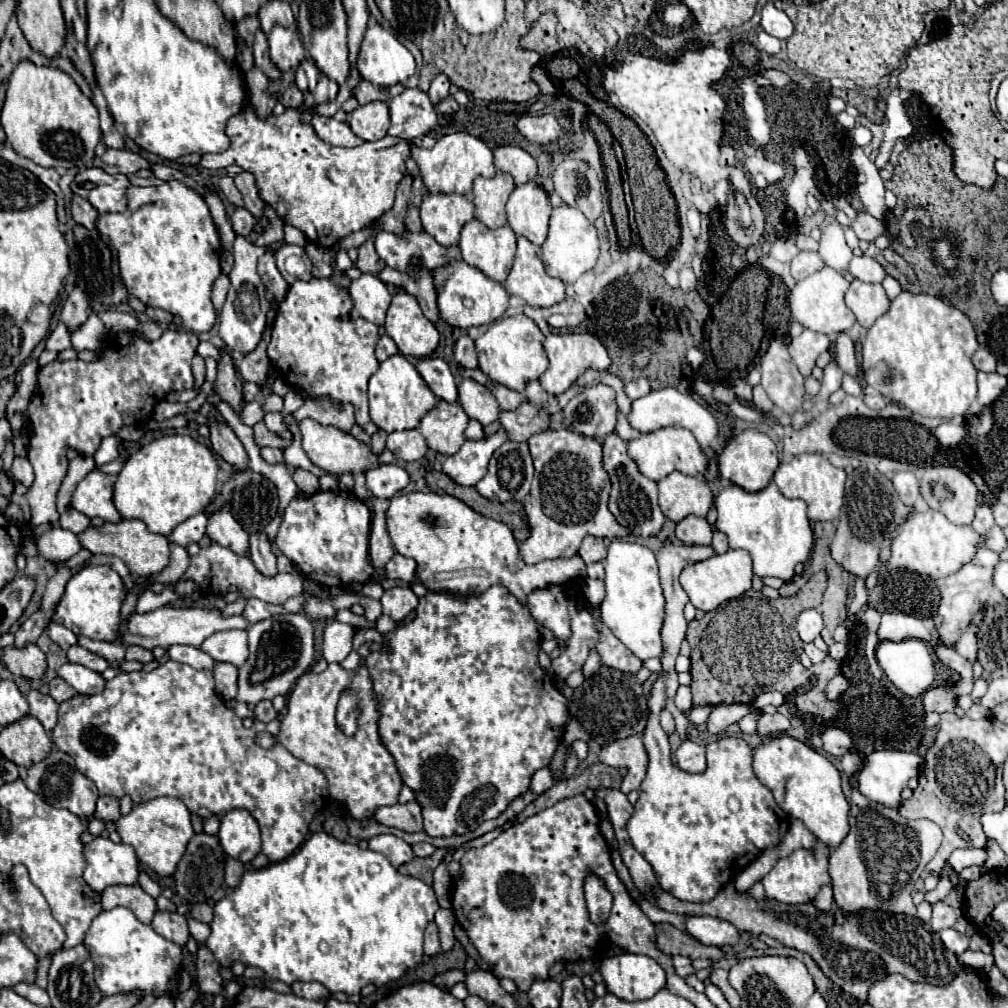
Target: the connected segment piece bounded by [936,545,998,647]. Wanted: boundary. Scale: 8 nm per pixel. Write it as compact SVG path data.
M978 545L972 561L962 565L956 573L946 577L944 583L940 585L940 605L938 605L938 615L936 615L936 631L946 647L956 647L960 635L966 631L974 613L992 597L992 591L994 591L992 575L994 575L996 565L998 565L998 553L986 549L984 545Z

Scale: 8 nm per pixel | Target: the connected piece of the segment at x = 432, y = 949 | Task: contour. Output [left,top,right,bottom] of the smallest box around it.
[424,923,440,955]

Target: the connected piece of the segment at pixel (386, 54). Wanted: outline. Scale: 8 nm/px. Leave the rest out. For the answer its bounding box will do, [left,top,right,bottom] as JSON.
[358,21,416,87]

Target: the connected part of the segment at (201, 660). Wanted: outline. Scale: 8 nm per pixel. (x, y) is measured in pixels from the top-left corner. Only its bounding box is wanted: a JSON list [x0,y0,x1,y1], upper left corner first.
[170,645,216,671]

